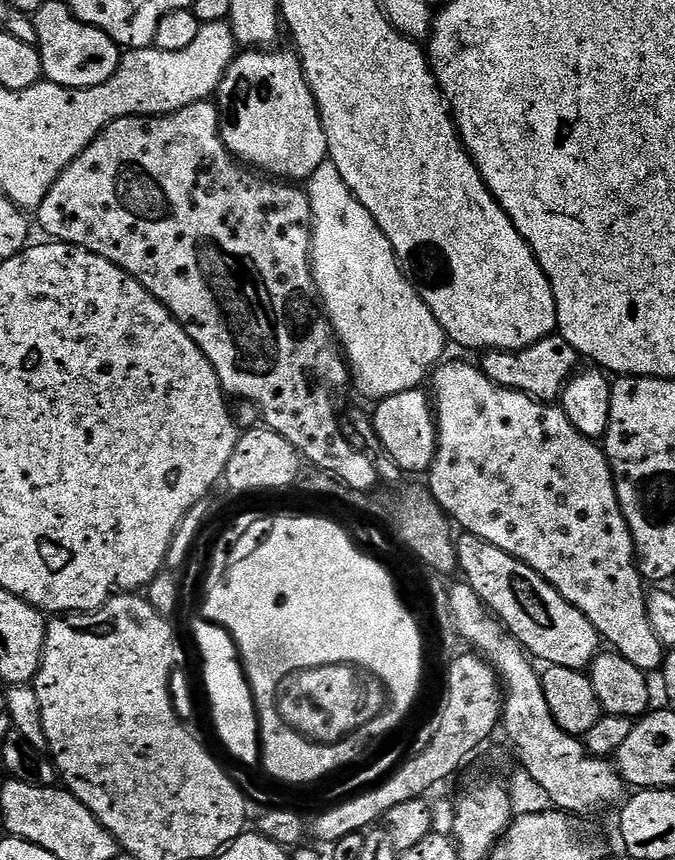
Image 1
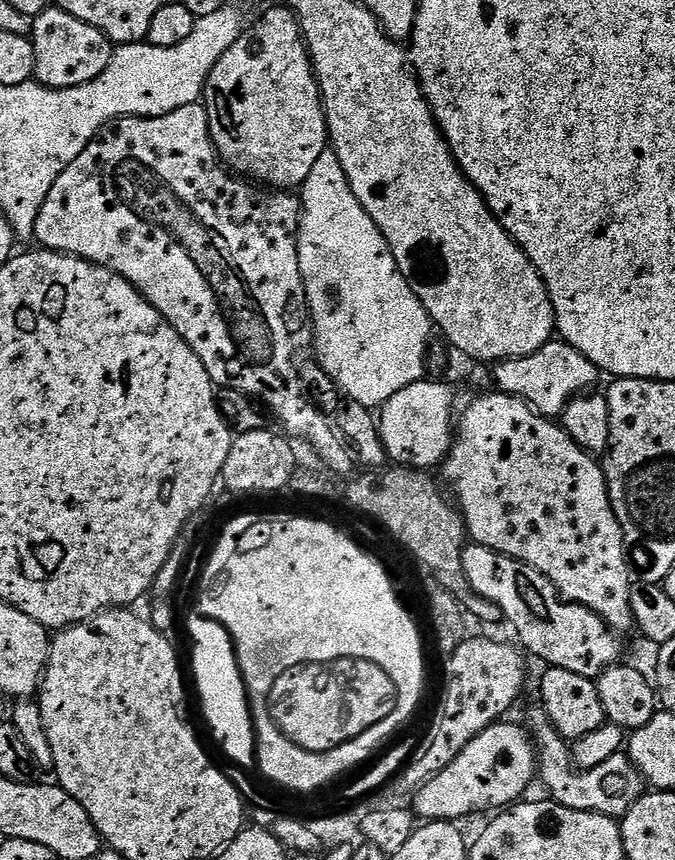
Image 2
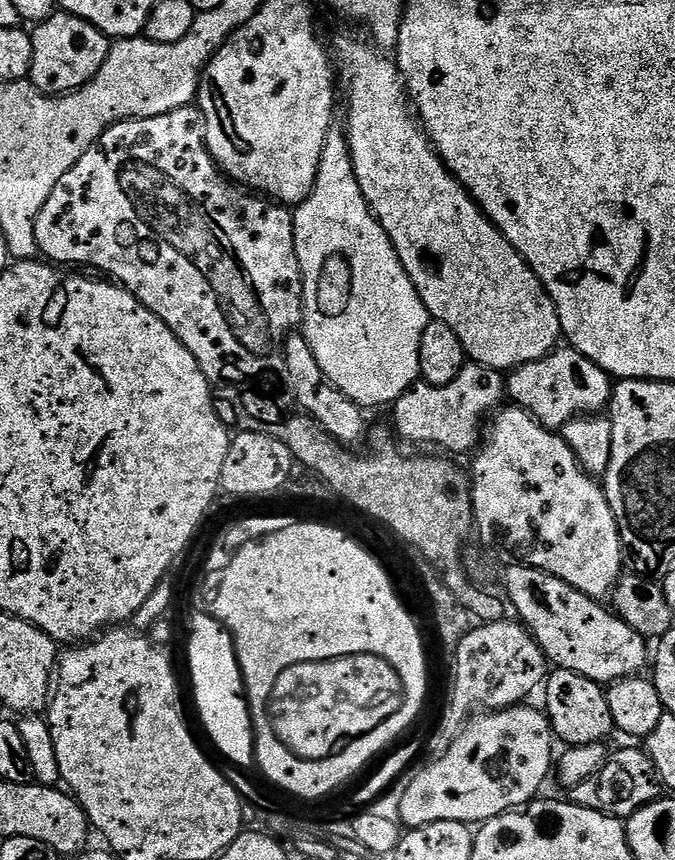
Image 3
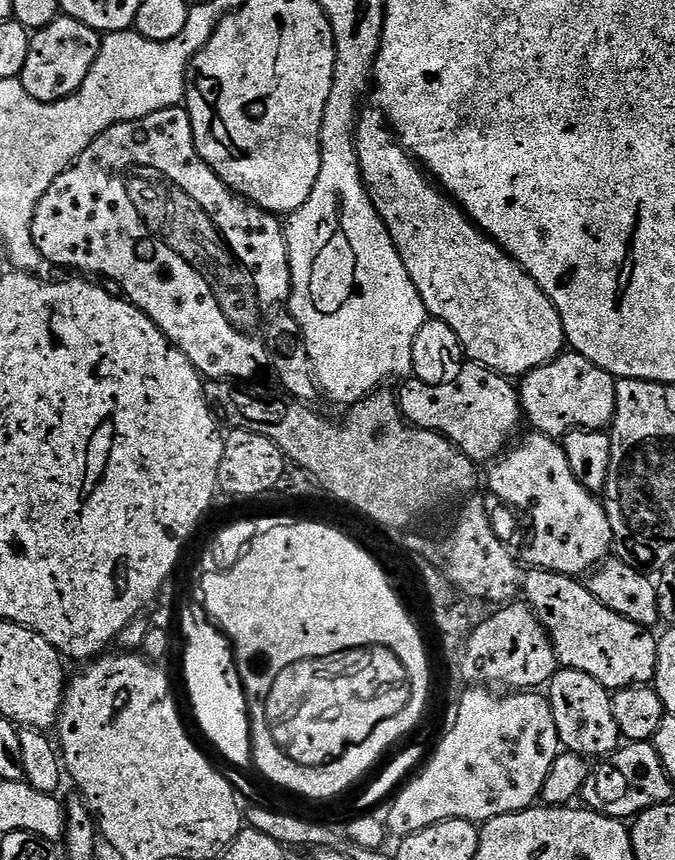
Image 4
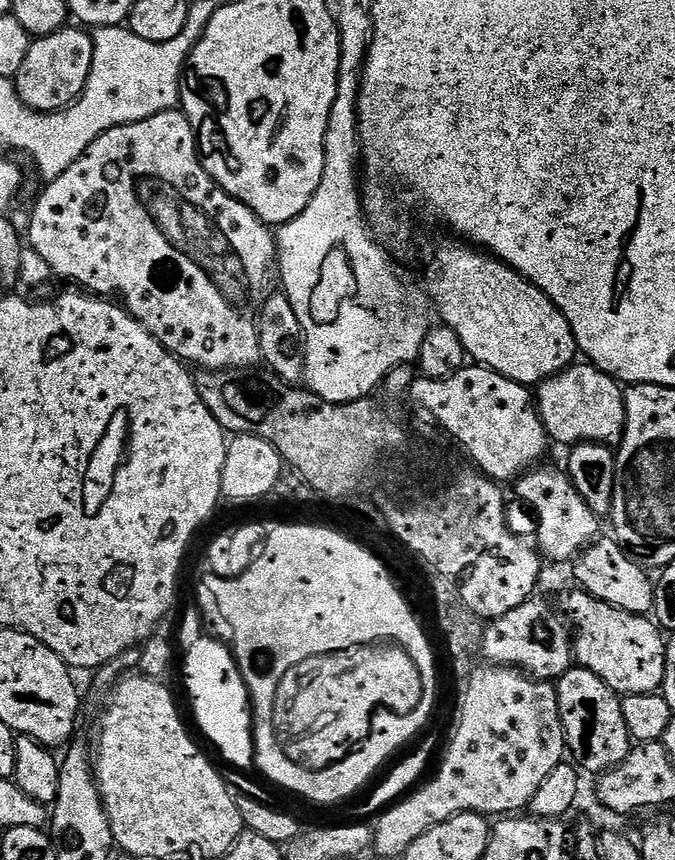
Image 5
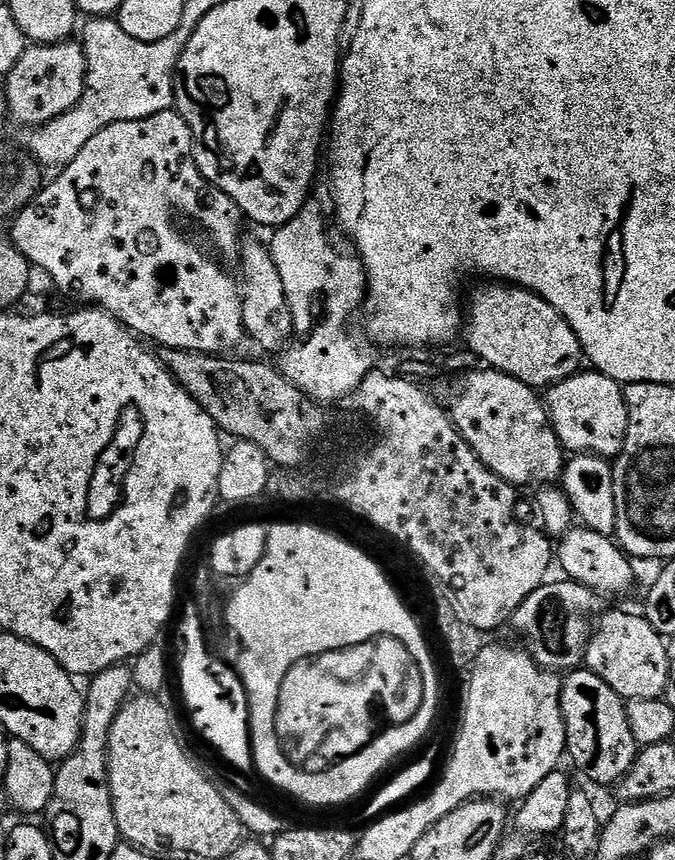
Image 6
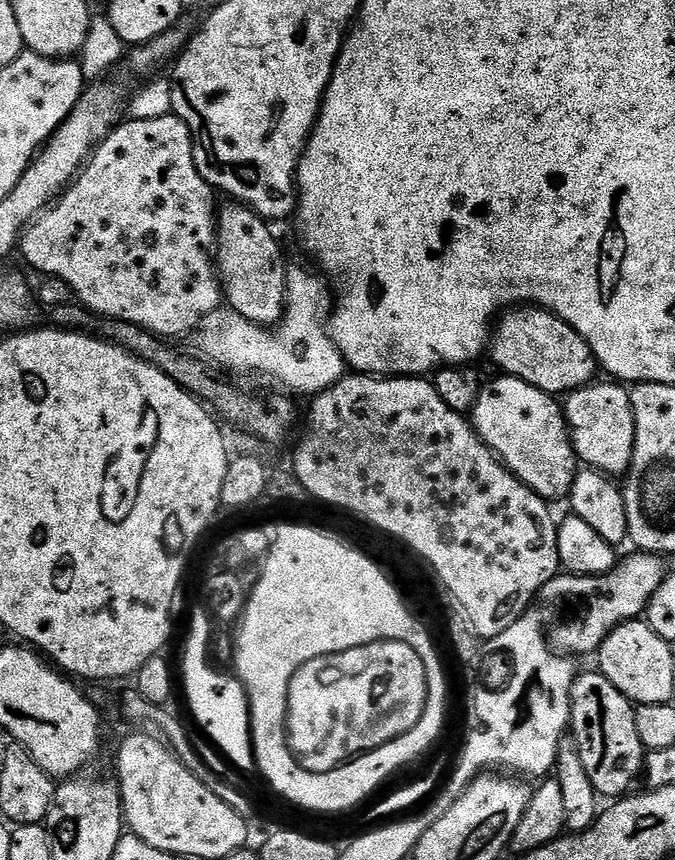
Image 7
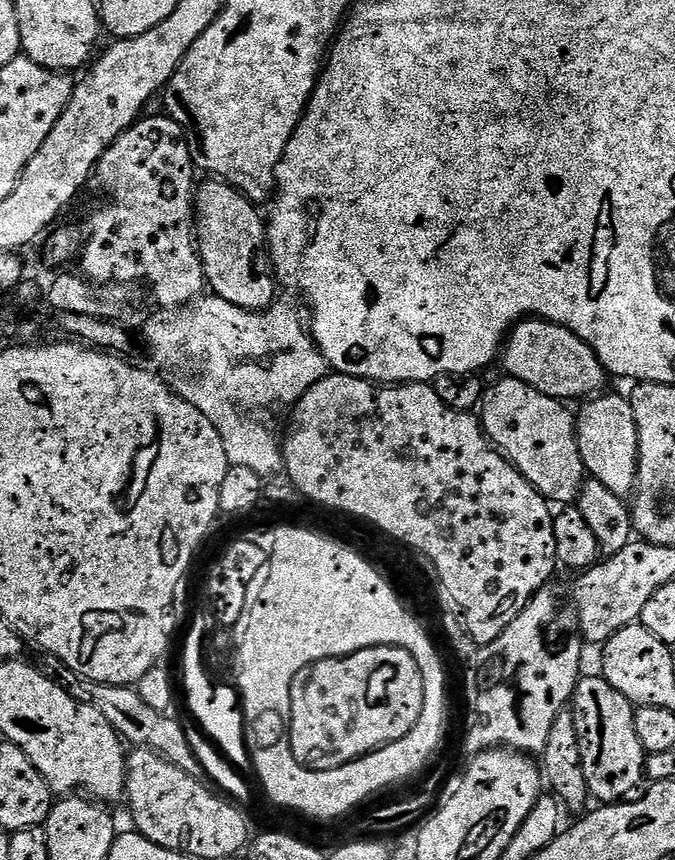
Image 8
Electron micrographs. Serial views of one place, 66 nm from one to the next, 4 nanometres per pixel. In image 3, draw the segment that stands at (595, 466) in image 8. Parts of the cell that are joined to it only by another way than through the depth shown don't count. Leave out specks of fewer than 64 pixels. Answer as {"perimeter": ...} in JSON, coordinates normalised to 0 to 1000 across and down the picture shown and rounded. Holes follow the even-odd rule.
{"perimeter":[[[846,402],[825,403],[812,414],[757,429],[750,437],[751,464],[784,479],[804,498],[819,500],[834,498],[852,484],[893,480],[902,473],[908,450],[908,438]]]}

